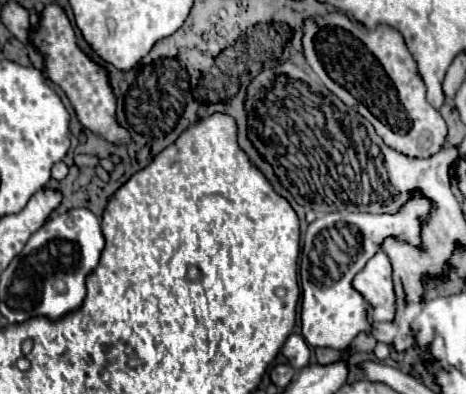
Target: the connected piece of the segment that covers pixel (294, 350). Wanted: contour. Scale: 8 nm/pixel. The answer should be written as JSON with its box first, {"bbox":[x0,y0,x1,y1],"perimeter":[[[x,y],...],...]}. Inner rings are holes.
{"bbox":[281,334,309,370],"perimeter":[[[291,334],[291,336],[285,340],[281,352],[283,352],[283,356],[289,360],[289,364],[291,364],[295,370],[301,370],[301,368],[307,366],[307,362],[309,362],[309,346],[305,344],[303,336],[299,336],[299,334]]]}

